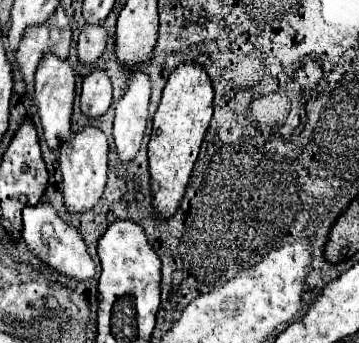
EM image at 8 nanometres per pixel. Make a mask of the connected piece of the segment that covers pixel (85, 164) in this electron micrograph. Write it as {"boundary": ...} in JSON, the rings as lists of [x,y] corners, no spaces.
{"boundary":[[[86,125],[60,147],[60,171],[64,177],[64,205],[68,211],[88,211],[100,199],[108,171],[108,137],[102,129]]]}

